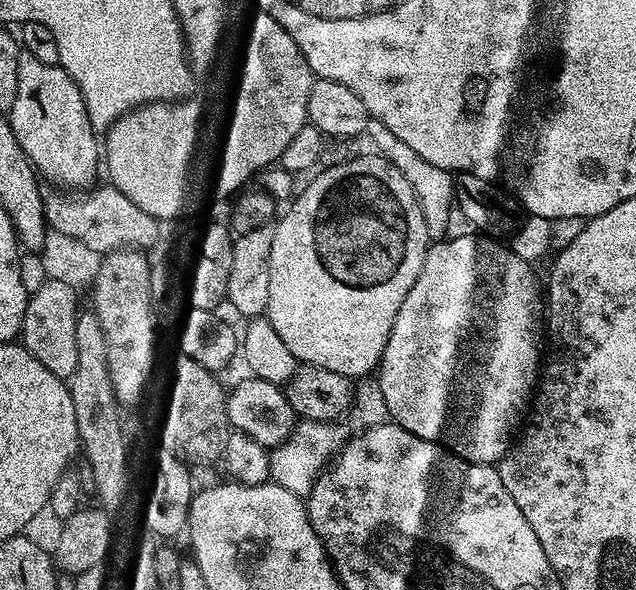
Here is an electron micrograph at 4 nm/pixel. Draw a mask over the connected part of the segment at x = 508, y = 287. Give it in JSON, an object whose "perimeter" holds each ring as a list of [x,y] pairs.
{"perimeter":[[[477,234],[453,240],[437,240],[429,247],[422,262],[422,270],[418,274],[418,282],[410,286],[410,294],[406,294],[406,302],[402,302],[398,318],[394,318],[394,330],[390,330],[390,338],[386,342],[386,350],[382,354],[378,369],[380,393],[384,399],[383,411],[392,415],[389,416],[391,423],[410,430],[410,434],[418,438],[433,440],[472,464],[493,466],[499,465],[501,458],[512,447],[518,429],[525,423],[526,413],[538,388],[538,377],[542,372],[542,345],[546,340],[546,300],[542,295],[541,277],[540,280],[536,277],[536,272],[532,269],[535,267],[529,261],[518,258],[518,254],[514,254],[511,247],[504,245],[503,248],[500,244],[503,243]]]}

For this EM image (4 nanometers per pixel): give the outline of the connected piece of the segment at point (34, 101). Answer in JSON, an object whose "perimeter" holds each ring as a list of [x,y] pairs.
{"perimeter":[[[21,51],[18,62],[18,94],[14,94],[14,106],[8,113],[8,120],[12,123],[14,138],[18,138],[18,146],[22,146],[26,158],[30,158],[37,173],[47,183],[49,180],[60,188],[84,188],[80,190],[91,189],[97,183],[96,171],[101,171],[102,168],[102,144],[97,132],[90,126],[82,94],[65,68],[59,64],[38,62],[38,58]]]}

